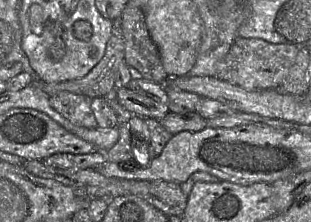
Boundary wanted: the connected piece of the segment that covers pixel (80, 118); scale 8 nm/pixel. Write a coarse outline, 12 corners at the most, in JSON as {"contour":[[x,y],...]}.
{"contour":[[59,92],[50,106],[71,123],[95,129],[88,96]]}

